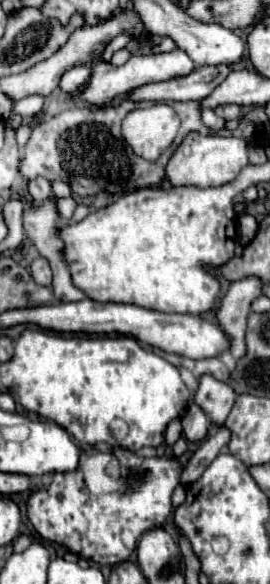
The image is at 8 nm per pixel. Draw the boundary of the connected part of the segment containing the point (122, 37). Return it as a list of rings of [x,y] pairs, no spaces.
[[[121,32],[121,34],[117,34],[117,36],[107,44],[107,48],[103,50],[103,60],[105,60],[105,62],[109,62],[111,54],[113,54],[115,50],[123,48],[123,46],[129,46],[129,44],[131,44],[131,40],[133,40],[133,34],[131,34],[131,32]]]

